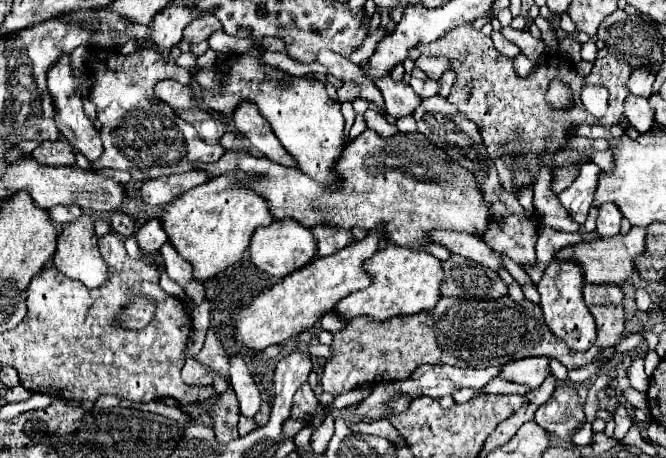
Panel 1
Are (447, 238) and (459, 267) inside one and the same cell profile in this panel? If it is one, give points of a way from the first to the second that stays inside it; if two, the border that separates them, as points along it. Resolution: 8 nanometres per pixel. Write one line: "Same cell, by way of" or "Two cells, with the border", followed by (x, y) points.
Two cells, with the border (453, 254), (461, 255), (466, 259), (476, 261), (476, 263), (480, 263), (480, 265), (483, 265), (484, 267), (489, 267), (490, 269), (497, 271)

